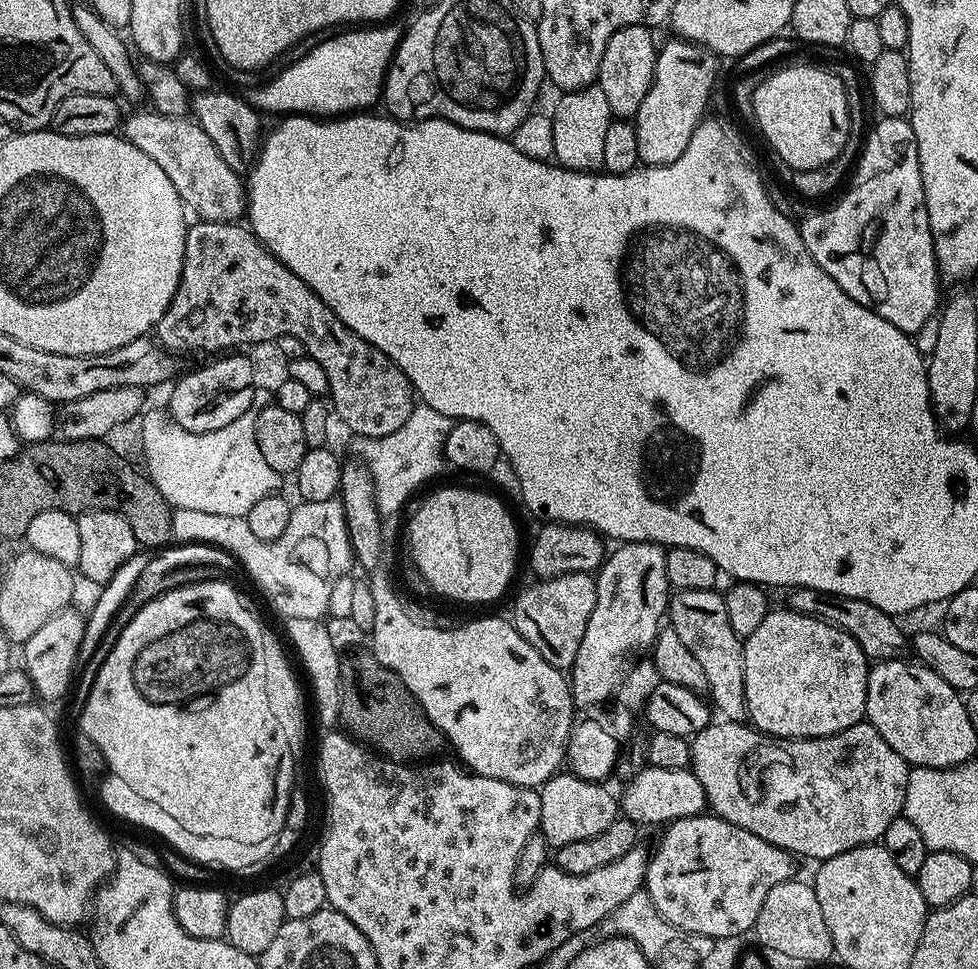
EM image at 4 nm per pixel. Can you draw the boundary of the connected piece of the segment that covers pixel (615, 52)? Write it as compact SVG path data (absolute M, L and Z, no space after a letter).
M644 25L626 26L618 30L606 42L606 54L602 54L598 86L610 102L613 117L632 118L642 106L646 94L652 88L652 79L656 73L657 41L652 41L653 29Z

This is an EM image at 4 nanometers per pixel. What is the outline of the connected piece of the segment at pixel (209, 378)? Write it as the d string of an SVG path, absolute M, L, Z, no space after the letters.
M234 352L223 356L186 375L173 390L170 398L171 417L180 427L194 433L218 430L249 408L246 404L236 404L236 360L241 360L244 354Z

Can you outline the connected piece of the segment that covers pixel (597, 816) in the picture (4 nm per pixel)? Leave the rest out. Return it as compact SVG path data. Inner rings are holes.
M557 774L545 784L541 784L540 826L538 832L553 849L566 846L570 842L582 842L602 834L618 819L618 800L607 792L603 783L584 780L575 774Z

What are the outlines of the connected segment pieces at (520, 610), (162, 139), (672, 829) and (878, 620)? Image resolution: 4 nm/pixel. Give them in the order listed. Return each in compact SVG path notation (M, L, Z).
M565 572L536 583L540 584L526 589L517 598L514 627L542 658L546 658L546 662L550 662L550 666L571 669L596 605L596 581L587 572Z
M155 110L148 112L136 112L133 116L125 115L122 120L122 135L129 140L142 154L154 158L162 170L166 170L168 177L172 179L172 185L176 187L176 193L181 201L189 209L197 212L197 217L208 222L228 222L242 212L242 180L236 177L237 169L229 166L220 155L220 151L213 144L211 138L200 129L199 123L186 120L177 116L164 116Z
M718 815L687 816L671 821L661 832L664 833L656 849L647 857L648 868L644 872L642 888L648 892L658 914L681 933L684 931L693 936L708 936L717 942L732 940L743 932L751 933L766 894L770 894L774 886L793 879L794 857L791 852L750 834L750 830L742 830L726 822Z
M792 588L789 591L787 607L791 611L803 616L813 616L815 620L825 620L827 624L833 624L835 628L841 628L864 651L869 661L895 660L905 655L910 640L899 628L897 621L888 616L878 606L870 606L870 602L862 602L858 598L846 598L835 596L829 592L819 592L813 588Z

